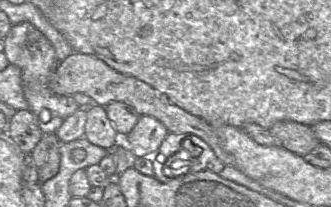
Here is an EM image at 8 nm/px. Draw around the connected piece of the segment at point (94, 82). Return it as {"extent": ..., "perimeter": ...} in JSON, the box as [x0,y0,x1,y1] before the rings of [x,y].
{"extent":[50,53,236,166],"perimeter":[[[72,53],[59,65],[50,81],[50,89],[56,95],[72,96],[85,94],[97,105],[107,106],[112,102],[123,102],[132,106],[140,116],[151,116],[160,121],[170,133],[191,133],[202,138],[213,149],[217,157],[226,166],[236,166],[234,156],[229,153],[220,139],[217,130],[203,118],[190,114],[171,103],[164,95],[147,83],[132,76],[121,74],[102,60],[81,53]]]}

